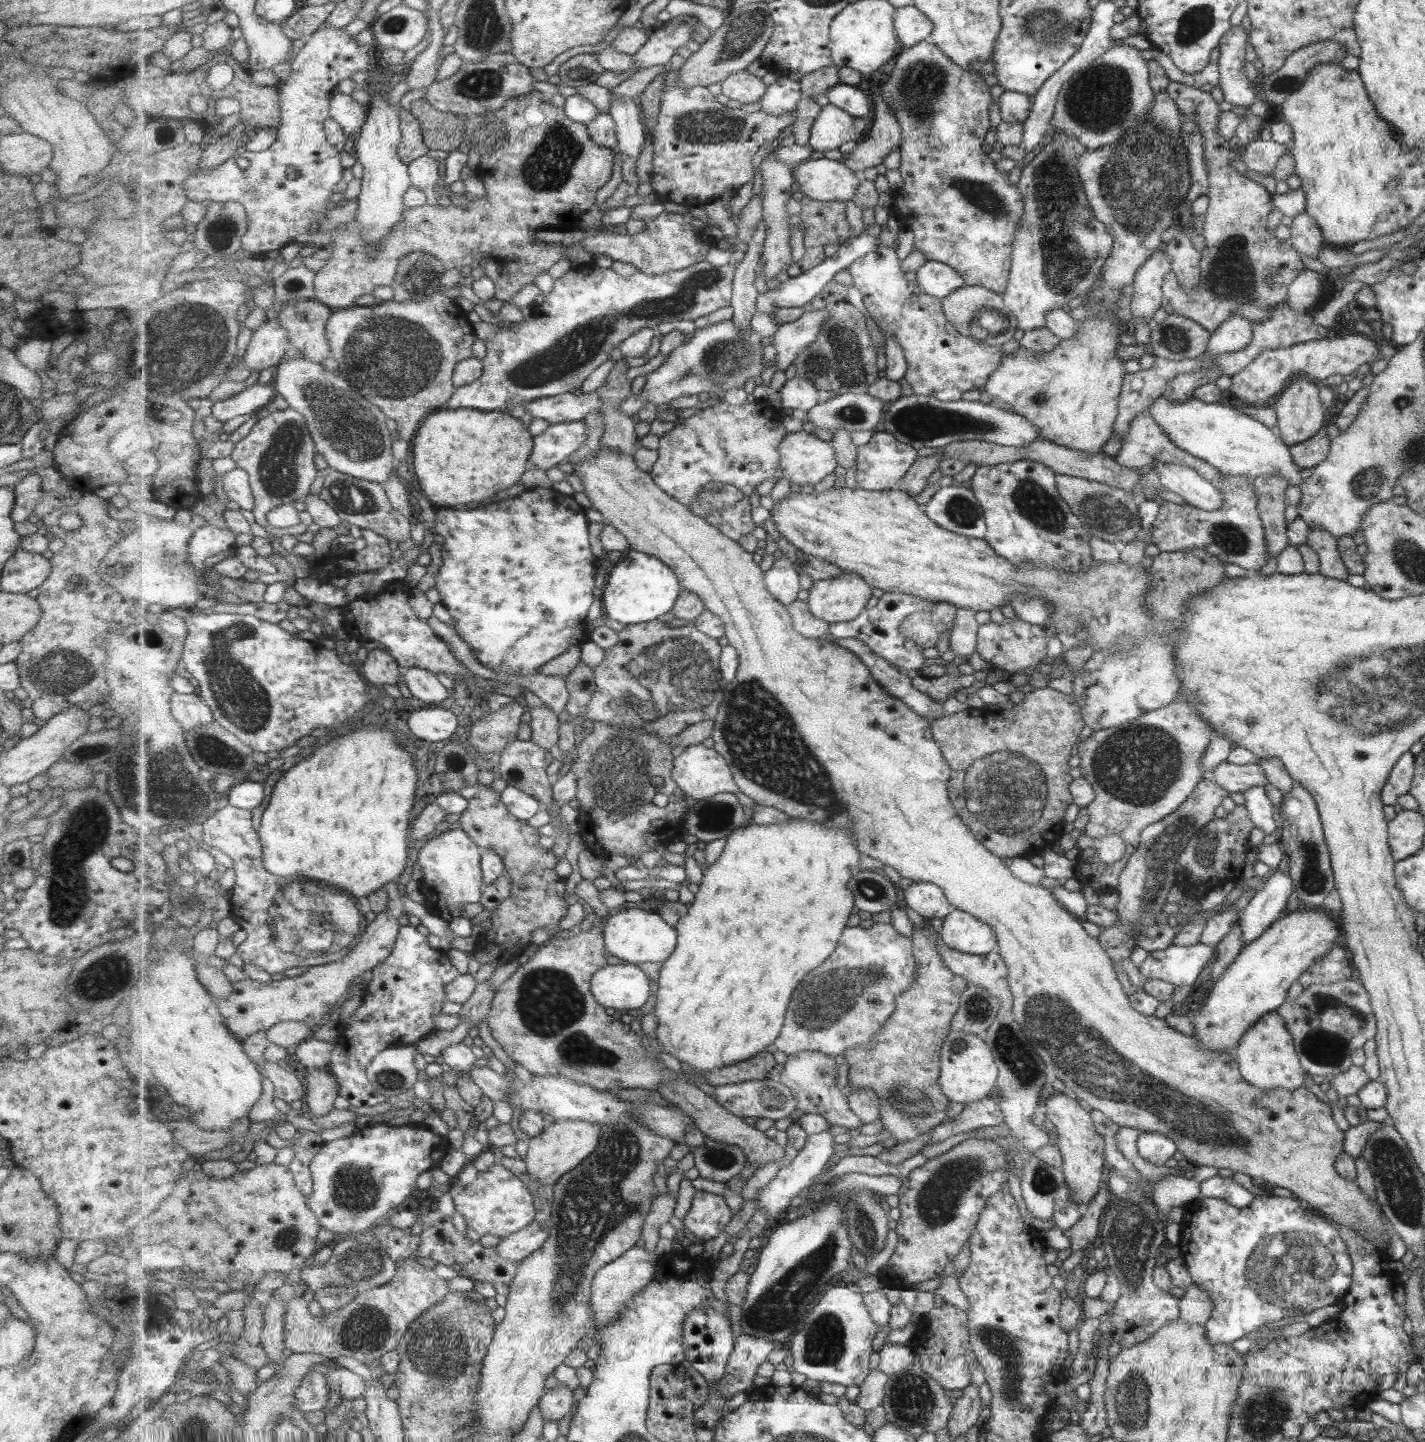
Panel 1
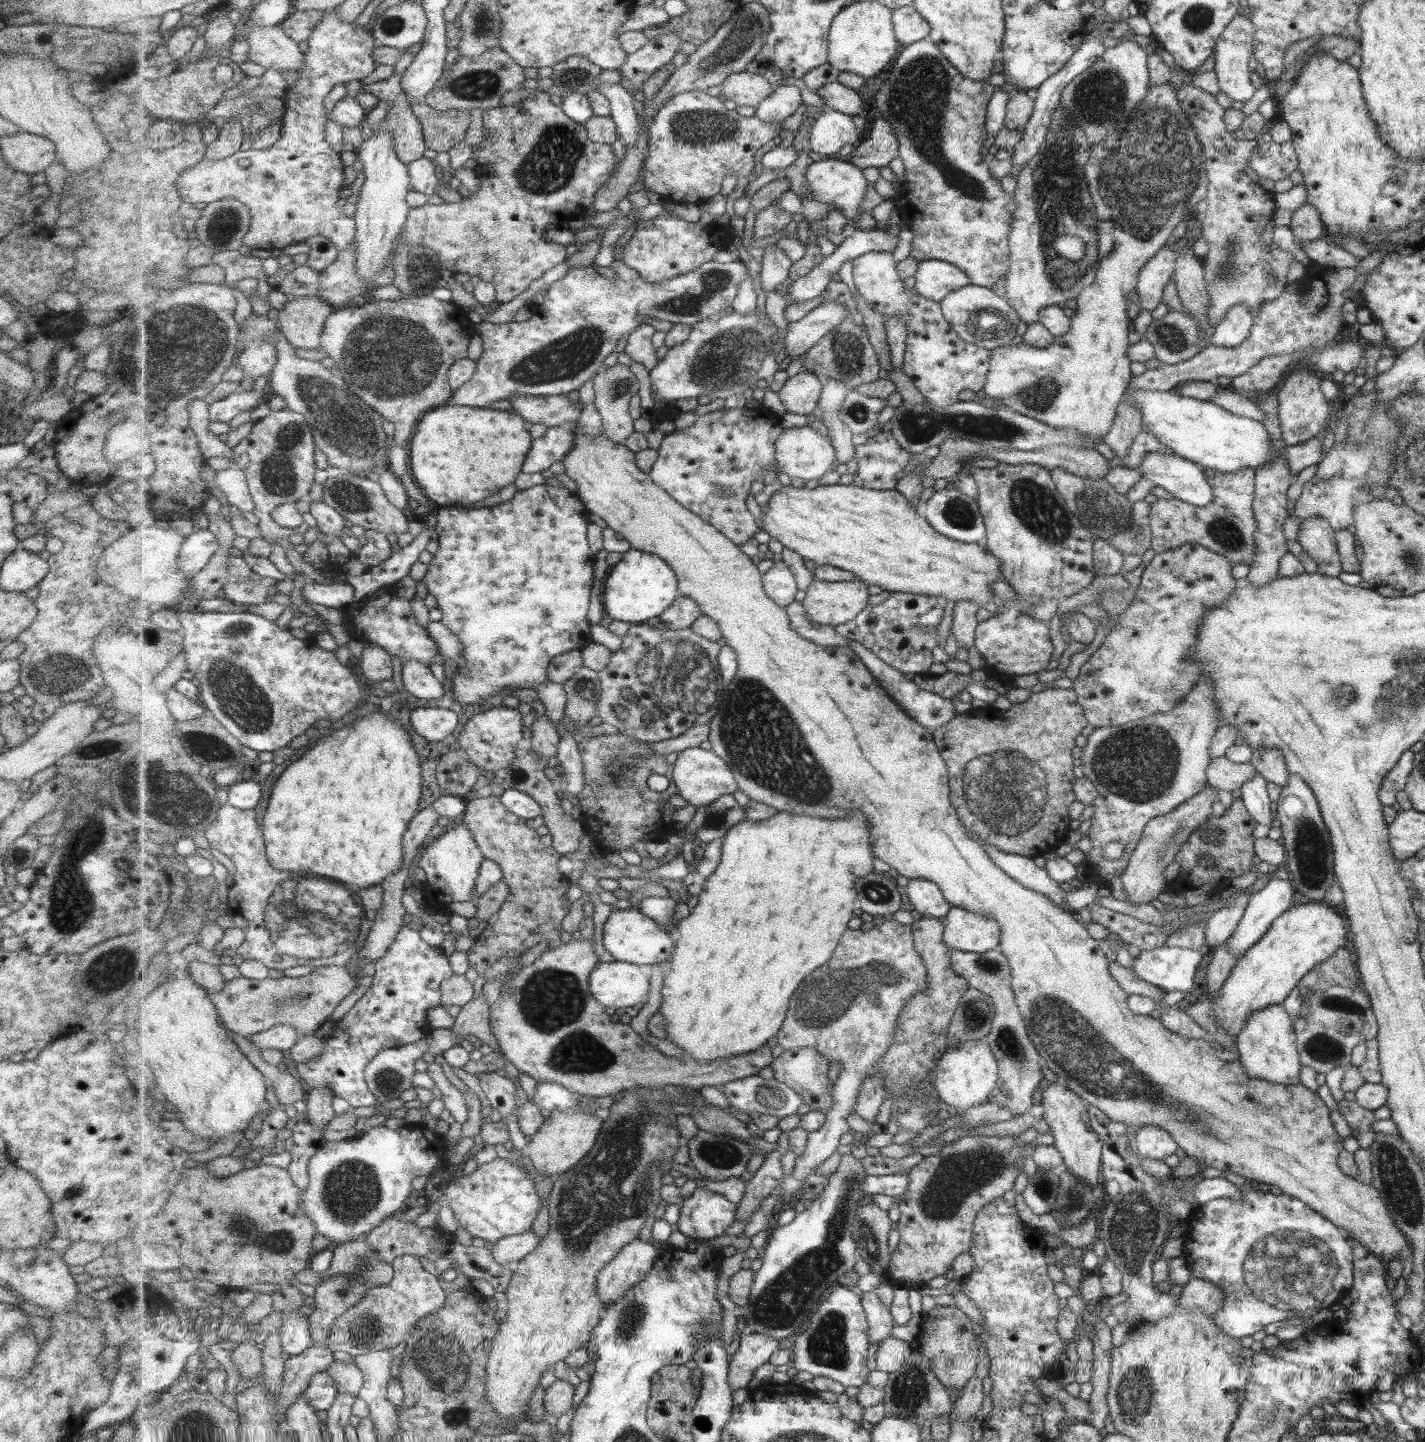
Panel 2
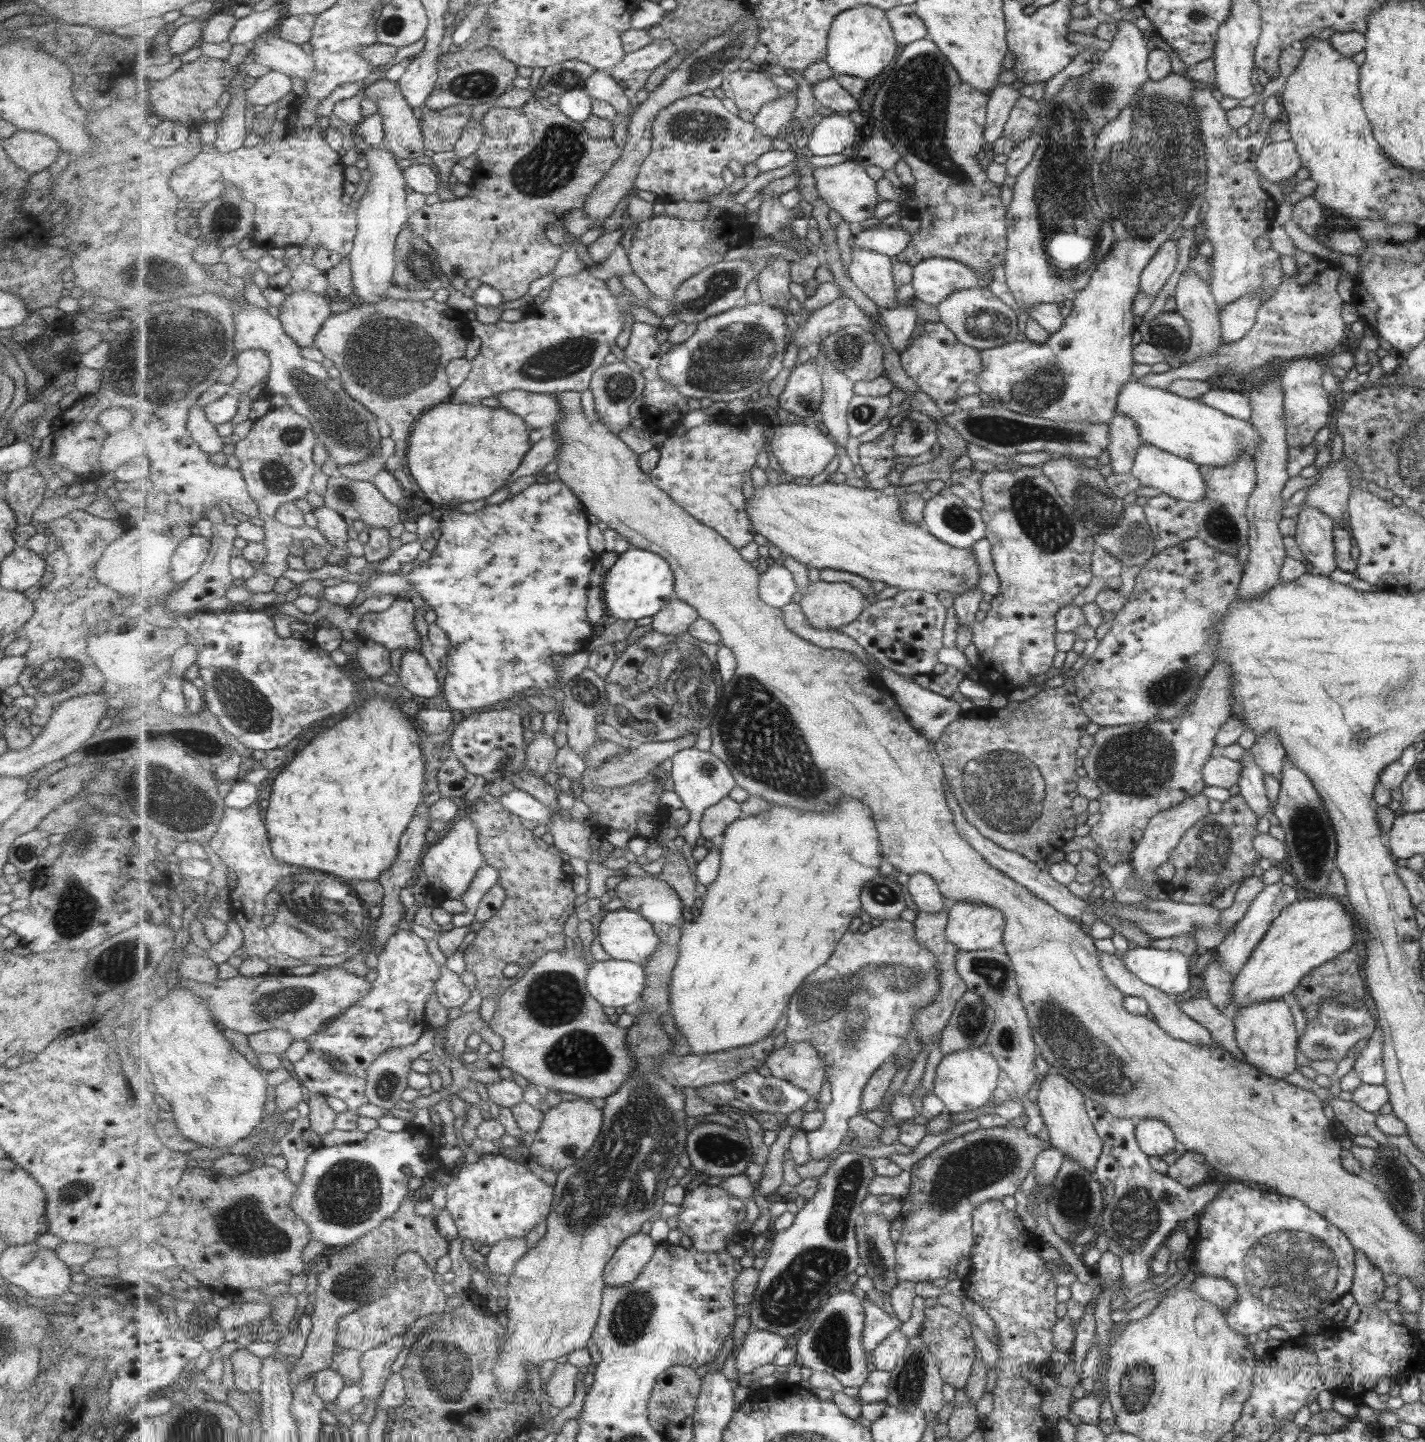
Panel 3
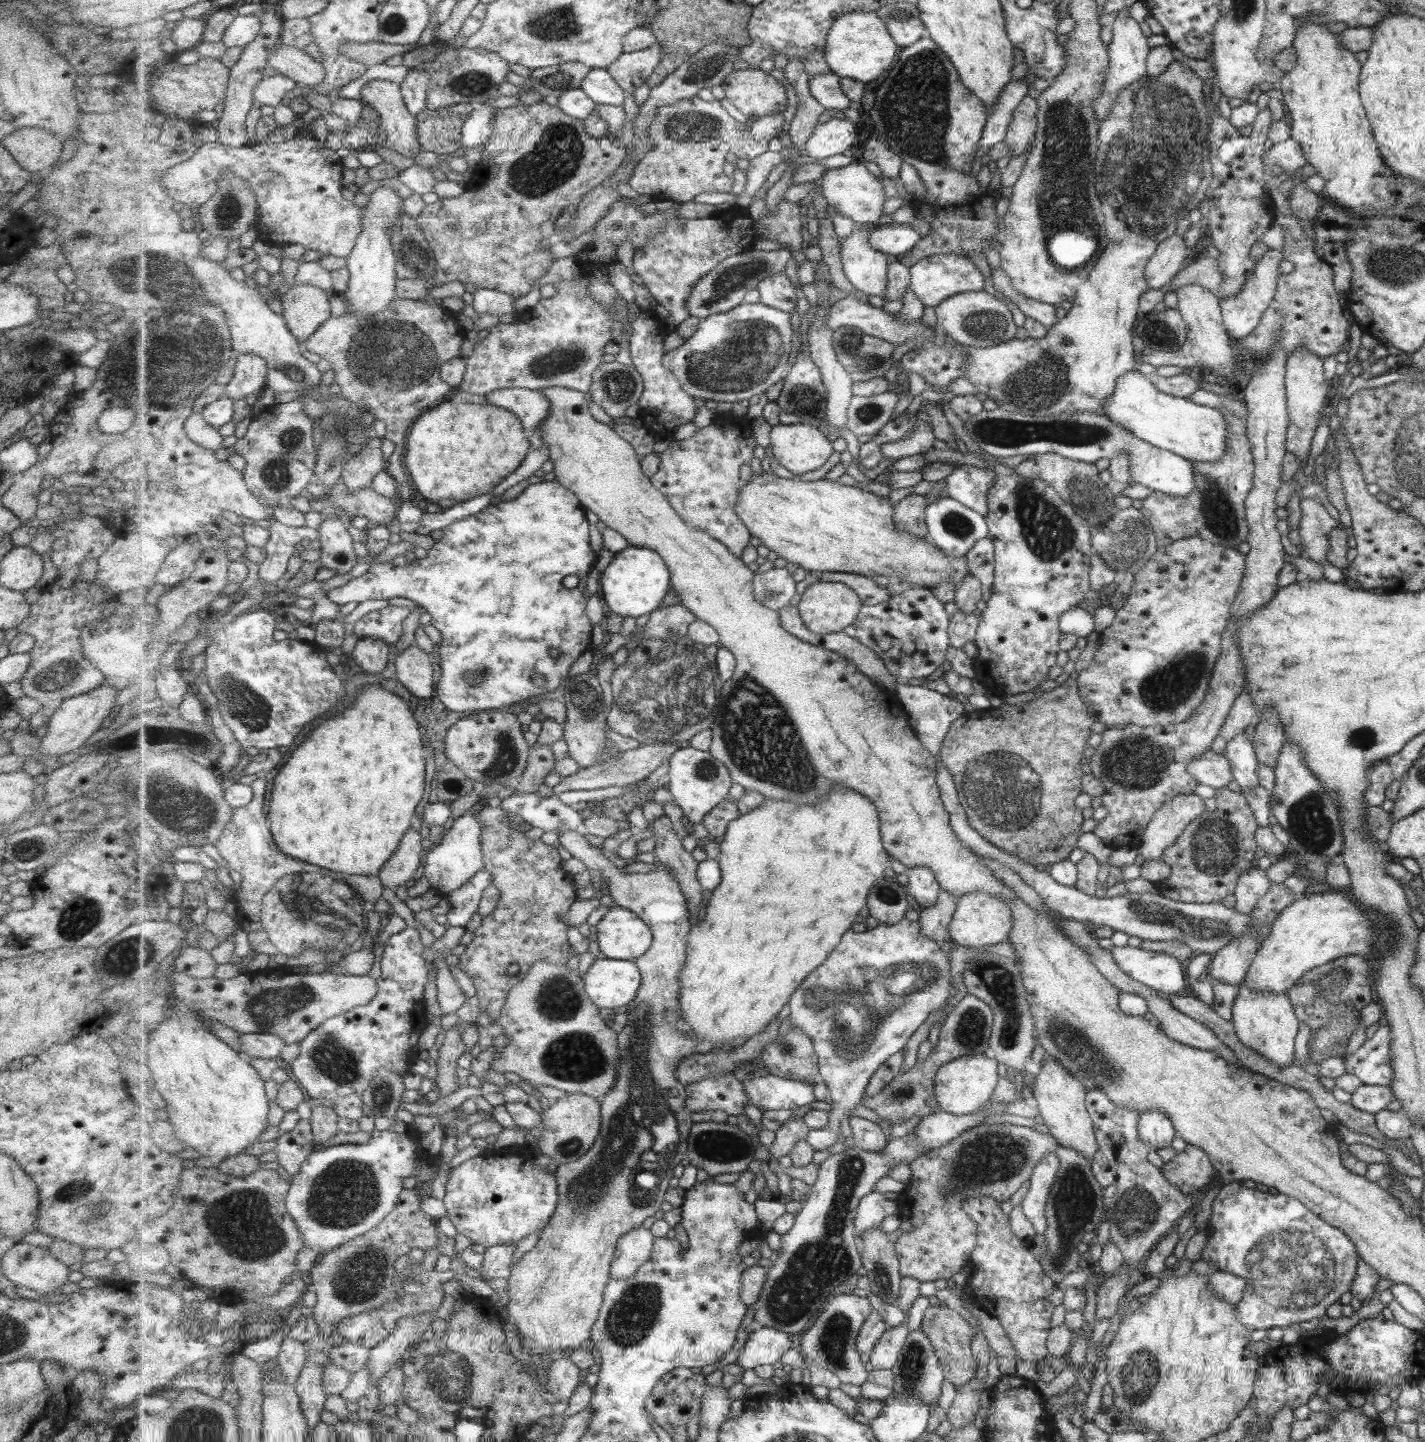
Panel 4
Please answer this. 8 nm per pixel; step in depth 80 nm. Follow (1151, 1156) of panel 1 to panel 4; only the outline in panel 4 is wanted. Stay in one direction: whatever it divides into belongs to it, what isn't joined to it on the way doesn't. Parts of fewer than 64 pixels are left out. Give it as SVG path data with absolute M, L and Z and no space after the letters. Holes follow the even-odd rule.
M1149 1109L1139 1113L1138 1134L1143 1142L1154 1150L1170 1146L1175 1132L1168 1116L1157 1109Z

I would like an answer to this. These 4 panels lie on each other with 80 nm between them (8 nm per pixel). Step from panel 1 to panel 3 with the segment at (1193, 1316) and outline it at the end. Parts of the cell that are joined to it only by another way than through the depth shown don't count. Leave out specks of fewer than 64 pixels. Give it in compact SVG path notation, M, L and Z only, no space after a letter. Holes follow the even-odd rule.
M1201 1275L1190 1283L1193 1289L1204 1301L1216 1304L1225 1310L1236 1298L1235 1285L1226 1278Z

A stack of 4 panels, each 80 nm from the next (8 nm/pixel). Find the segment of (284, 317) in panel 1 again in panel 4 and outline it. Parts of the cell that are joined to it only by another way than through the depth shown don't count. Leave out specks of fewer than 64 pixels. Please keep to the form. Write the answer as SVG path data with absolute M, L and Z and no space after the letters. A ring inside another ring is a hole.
M293 284L282 296L282 315L301 342L308 341L331 318L330 292L311 284Z

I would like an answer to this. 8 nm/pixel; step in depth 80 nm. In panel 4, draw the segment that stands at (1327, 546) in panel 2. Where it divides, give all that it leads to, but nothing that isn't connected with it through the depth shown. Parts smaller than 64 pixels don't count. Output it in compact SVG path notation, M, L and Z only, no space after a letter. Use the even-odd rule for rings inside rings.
M1313 498L1300 500L1300 512L1301 518L1299 522L1299 538L1301 538L1302 554L1305 559L1312 560L1320 566L1320 563L1326 563L1327 536L1333 528L1339 526L1339 523L1333 520L1333 518L1327 514L1324 506L1319 504L1319 502L1315 502Z

